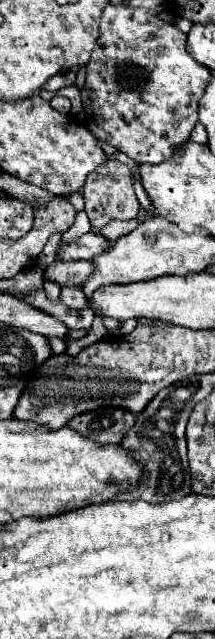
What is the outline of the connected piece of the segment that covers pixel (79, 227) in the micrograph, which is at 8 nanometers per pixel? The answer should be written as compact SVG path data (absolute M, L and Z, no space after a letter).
M82 210L76 214L74 224L71 226L71 228L62 234L61 242L63 244L73 242L73 240L87 232L90 232L91 230L92 226L89 218L86 212Z

